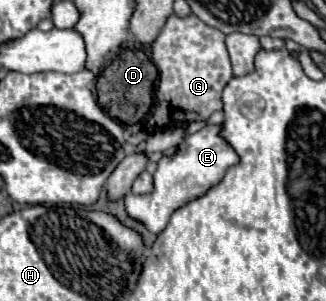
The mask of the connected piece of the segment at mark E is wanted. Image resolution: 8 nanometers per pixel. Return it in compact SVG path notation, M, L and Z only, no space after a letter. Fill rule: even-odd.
M206 124L202 130L190 134L176 148L174 156L164 156L154 172L154 190L144 196L126 194L126 212L140 220L150 232L160 234L180 206L186 206L190 200L200 198L200 194L206 194L212 186L216 186L216 182L224 178L226 170L240 162L240 156L232 150L232 146L228 146L228 142L224 142L220 130L220 124Z

